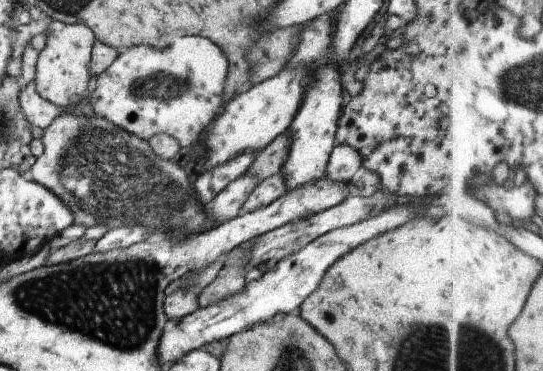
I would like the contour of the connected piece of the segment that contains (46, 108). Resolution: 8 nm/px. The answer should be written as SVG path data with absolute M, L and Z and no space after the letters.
M33 80L22 85L18 101L21 112L29 124L41 130L47 128L53 119L60 115L59 108L39 95Z

